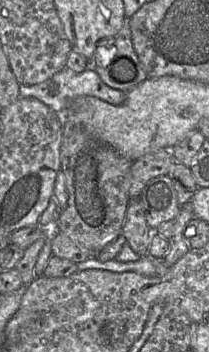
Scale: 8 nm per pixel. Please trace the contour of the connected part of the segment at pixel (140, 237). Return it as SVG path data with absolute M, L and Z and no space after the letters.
M140 198L130 200L122 232L135 253L141 257L148 255L150 240L154 230L146 223Z

